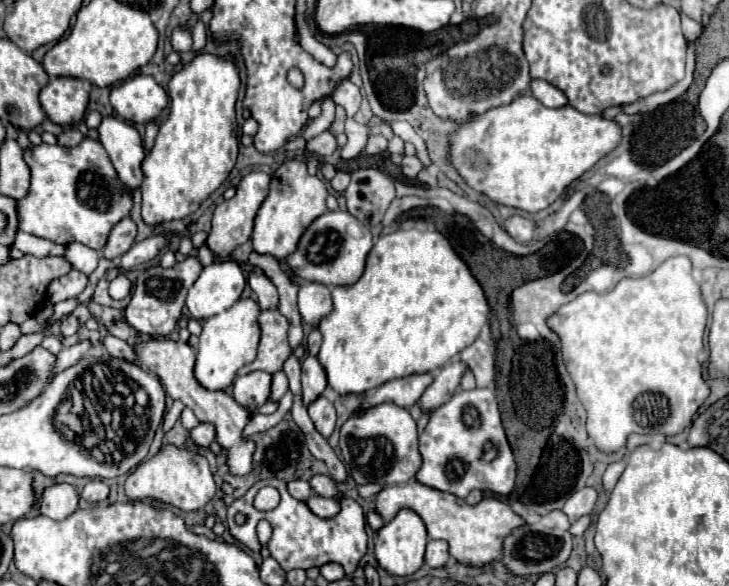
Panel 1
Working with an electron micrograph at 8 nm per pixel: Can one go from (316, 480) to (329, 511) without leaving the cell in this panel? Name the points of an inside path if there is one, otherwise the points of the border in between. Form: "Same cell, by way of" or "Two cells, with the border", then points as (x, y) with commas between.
Two cells, with the border (313, 493), (326, 498), (337, 498)

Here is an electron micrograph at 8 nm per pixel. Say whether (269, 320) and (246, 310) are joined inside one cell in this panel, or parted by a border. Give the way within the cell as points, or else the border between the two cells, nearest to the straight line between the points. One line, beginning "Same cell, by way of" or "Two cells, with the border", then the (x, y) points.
Two cells, with the border (236, 376), (237, 371), (241, 367), (255, 360), (261, 334), (258, 318), (262, 310)

